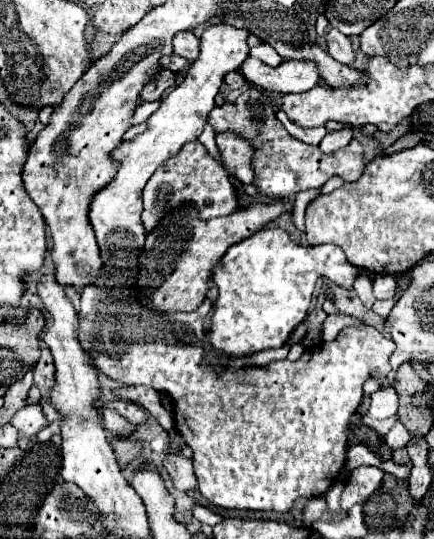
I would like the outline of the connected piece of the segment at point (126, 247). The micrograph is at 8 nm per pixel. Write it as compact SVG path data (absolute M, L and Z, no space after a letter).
M225 21L211 25L201 35L201 53L191 65L187 77L179 87L163 97L161 107L147 119L149 127L143 135L123 141L113 159L121 163L117 177L101 189L89 211L91 225L99 243L105 275L97 277L97 285L81 291L79 309L79 343L87 351L95 369L125 385L147 385L173 399L173 419L185 443L193 449L193 465L199 477L201 495L217 507L225 509L253 509L287 513L299 497L313 499L325 495L335 483L347 459L349 421L363 399L363 383L371 373L389 373L389 357L395 343L373 327L347 327L337 339L305 349L297 361L271 361L263 367L225 369L203 359L205 329L201 321L213 307L209 299L191 313L155 313L147 309L137 297L137 257L145 245L145 227L141 227L141 193L155 169L165 159L175 157L185 143L195 141L207 125L207 115L215 107L215 95L227 71L237 71L249 55L247 29L237 29Z

